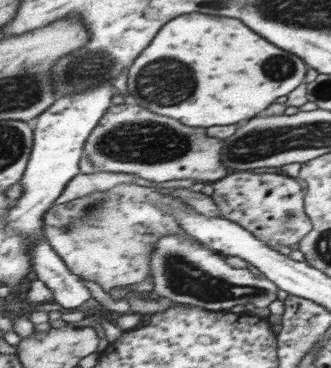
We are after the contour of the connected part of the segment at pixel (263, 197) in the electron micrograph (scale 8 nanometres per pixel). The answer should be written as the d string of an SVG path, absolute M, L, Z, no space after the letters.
M230 172L214 181L210 196L222 218L240 224L268 246L293 246L311 232L313 223L305 212L302 184L286 174Z

